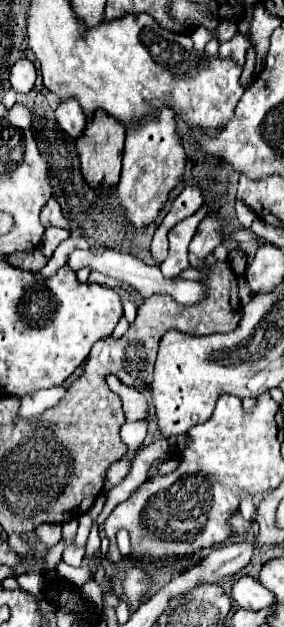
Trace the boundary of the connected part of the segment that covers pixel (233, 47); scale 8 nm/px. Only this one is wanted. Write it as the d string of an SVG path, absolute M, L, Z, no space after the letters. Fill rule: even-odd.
M237 32L231 40L227 40L227 42L221 44L221 52L219 52L219 56L227 56L227 58L231 58L235 64L239 64L239 66L243 68L249 46L251 46L251 44L249 44L249 38L247 38L245 34Z

